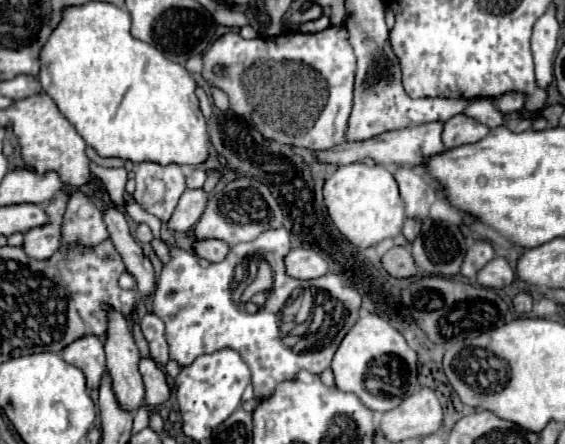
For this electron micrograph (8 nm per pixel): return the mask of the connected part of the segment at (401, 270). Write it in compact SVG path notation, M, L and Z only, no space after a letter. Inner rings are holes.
M395 246L383 256L383 266L393 278L411 278L417 274L417 266L407 248Z

